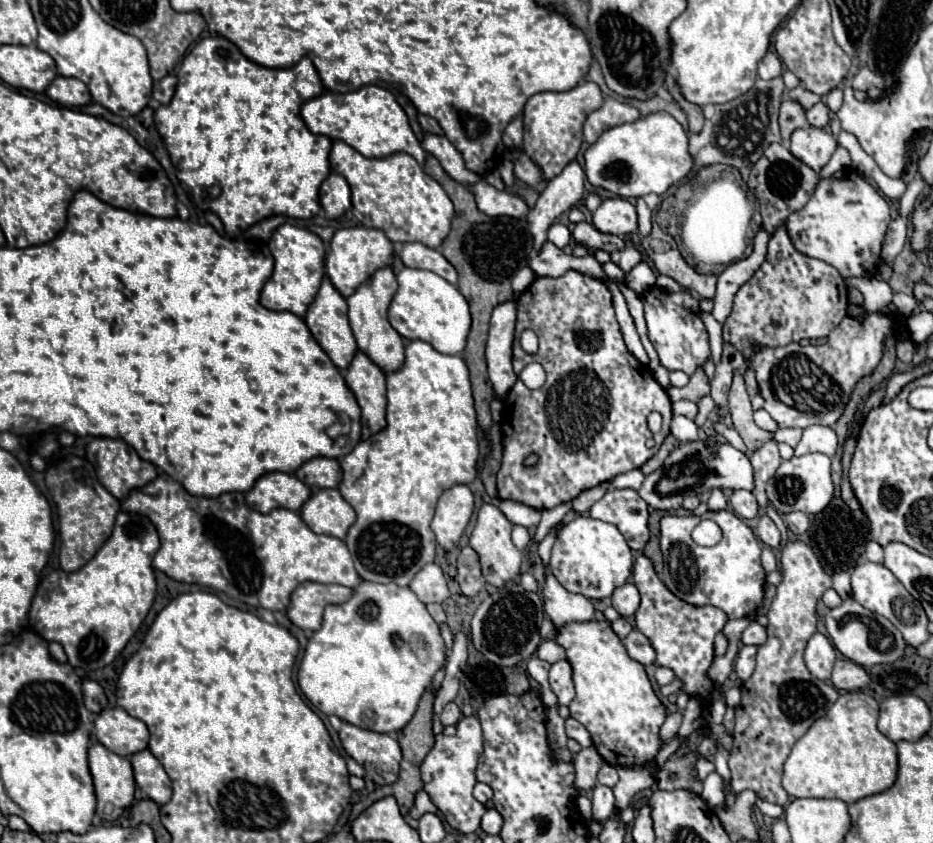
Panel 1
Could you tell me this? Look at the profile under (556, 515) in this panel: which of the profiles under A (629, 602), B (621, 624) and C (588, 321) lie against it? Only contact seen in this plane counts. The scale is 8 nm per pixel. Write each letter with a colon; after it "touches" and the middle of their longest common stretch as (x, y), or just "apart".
A: apart
B: apart
C: touches (556, 505)

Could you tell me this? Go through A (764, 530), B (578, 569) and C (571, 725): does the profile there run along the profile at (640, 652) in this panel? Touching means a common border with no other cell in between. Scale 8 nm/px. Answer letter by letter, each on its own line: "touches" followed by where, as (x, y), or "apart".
A: apart
B: apart
C: apart

